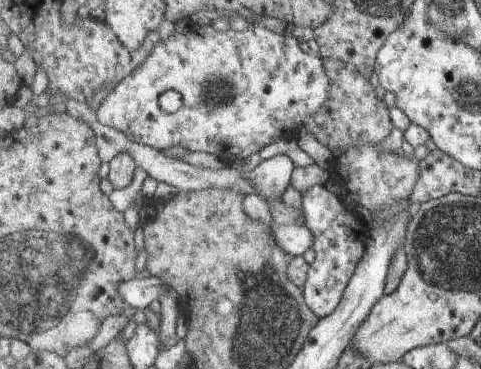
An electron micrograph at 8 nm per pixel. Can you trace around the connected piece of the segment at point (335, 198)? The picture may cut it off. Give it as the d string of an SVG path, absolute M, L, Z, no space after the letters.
M323 185L312 186L304 193L304 224L313 233L315 259L311 263L307 284L303 292L310 309L320 318L333 314L364 257L370 236L366 221L350 211L343 196L335 195Z

